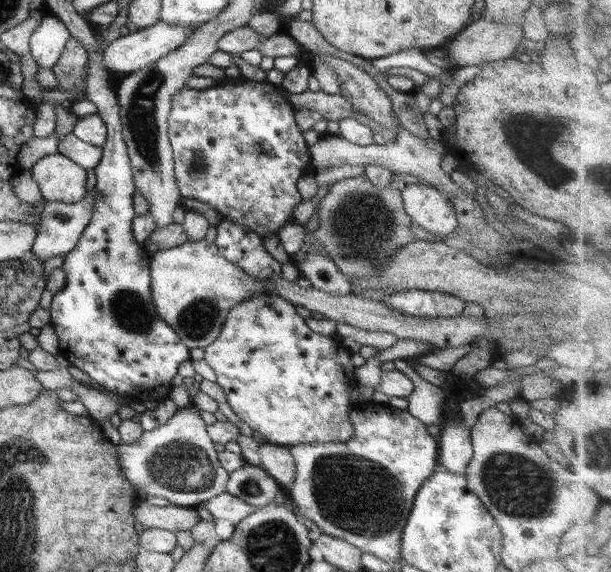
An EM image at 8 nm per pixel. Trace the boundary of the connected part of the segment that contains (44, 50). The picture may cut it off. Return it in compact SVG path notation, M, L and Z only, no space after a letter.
M57 16L44 17L30 39L30 50L37 66L51 70L63 53L71 34Z

